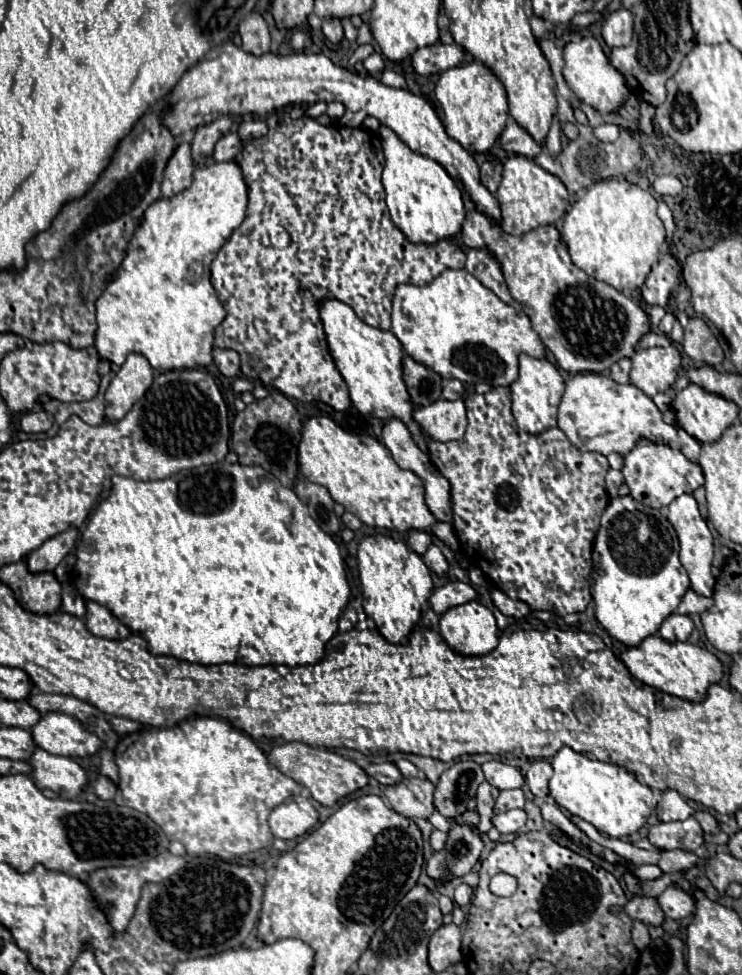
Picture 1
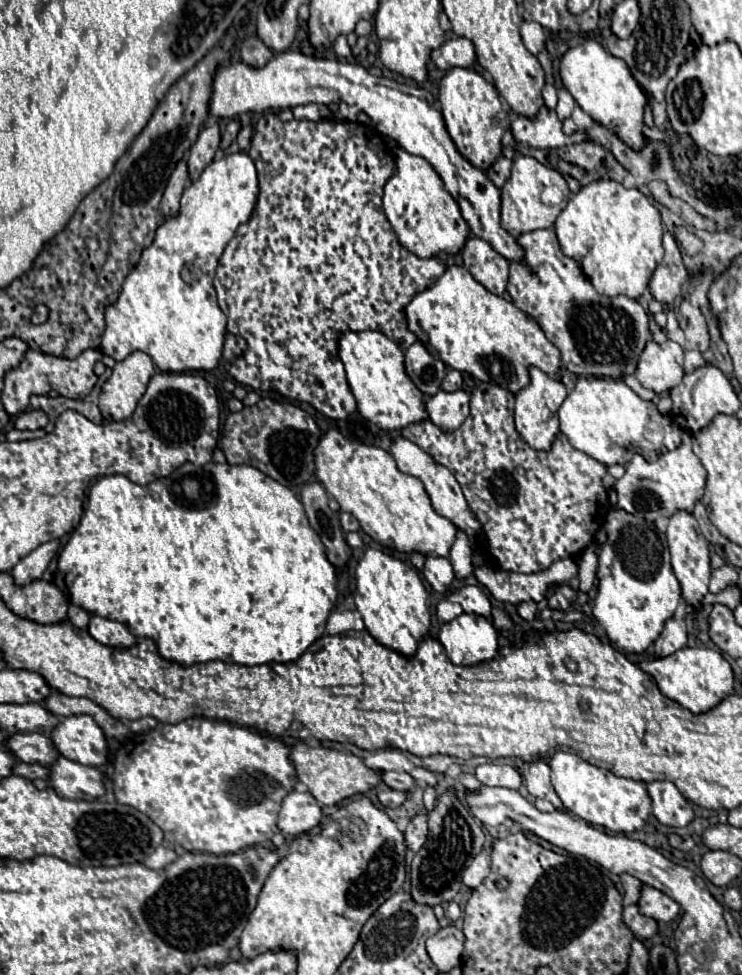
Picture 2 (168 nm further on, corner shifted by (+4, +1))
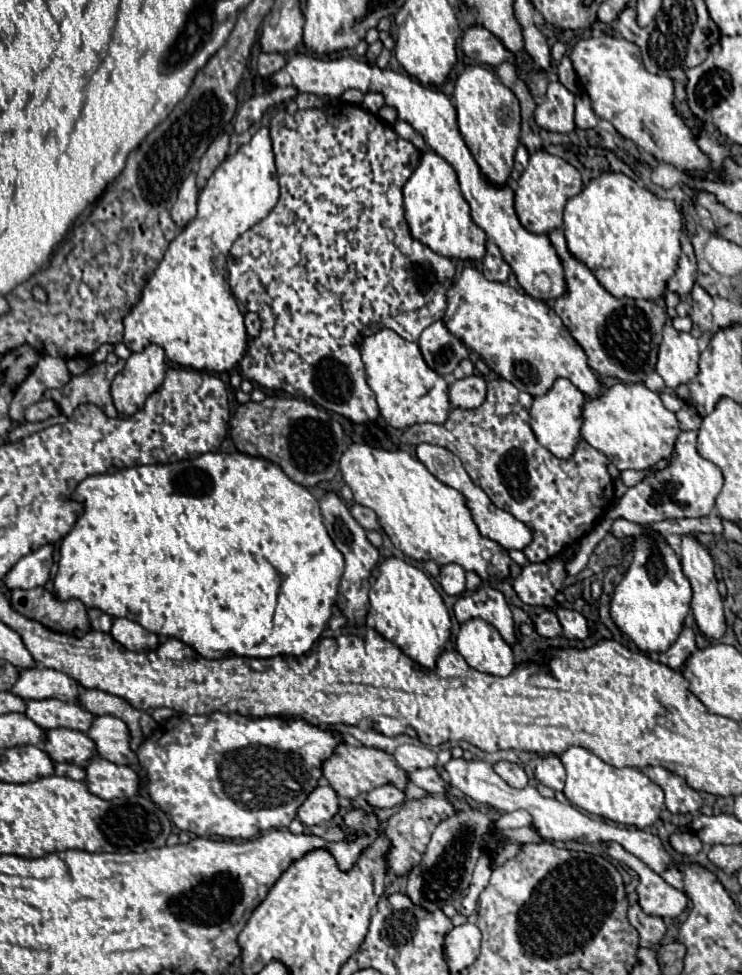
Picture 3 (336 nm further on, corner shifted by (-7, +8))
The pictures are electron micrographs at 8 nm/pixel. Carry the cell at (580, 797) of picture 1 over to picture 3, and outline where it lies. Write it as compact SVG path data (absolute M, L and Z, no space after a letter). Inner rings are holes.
M580 746L568 748L560 758L566 768L564 794L572 806L602 816L604 820L636 826L640 830L658 820L664 804L664 792L638 768L614 768Z

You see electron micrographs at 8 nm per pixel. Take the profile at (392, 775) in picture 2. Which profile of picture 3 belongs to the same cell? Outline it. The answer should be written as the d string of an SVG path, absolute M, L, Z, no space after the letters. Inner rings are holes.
M436 768L416 770L416 772L408 774L408 778L410 778L410 782L414 782L416 786L424 788L424 790L430 792L430 794L444 794L444 792L450 788L450 784L438 774Z

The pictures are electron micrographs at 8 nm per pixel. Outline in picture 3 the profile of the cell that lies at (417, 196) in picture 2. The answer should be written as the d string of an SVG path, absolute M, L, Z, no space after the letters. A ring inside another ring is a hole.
M434 150L422 152L418 168L404 186L404 210L410 232L416 240L436 254L460 260L482 260L486 254L486 232L470 218L470 206L464 200L454 168Z

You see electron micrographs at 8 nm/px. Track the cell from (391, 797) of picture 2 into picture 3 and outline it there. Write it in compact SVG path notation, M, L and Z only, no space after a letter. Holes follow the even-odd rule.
M378 786L374 788L372 792L368 792L366 796L366 802L374 808L392 808L392 806L398 806L402 804L406 798L404 798L404 792L398 790L396 786Z

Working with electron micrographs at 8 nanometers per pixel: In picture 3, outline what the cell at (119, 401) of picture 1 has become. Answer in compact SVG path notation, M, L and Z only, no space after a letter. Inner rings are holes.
M156 344L146 346L142 352L126 360L122 372L112 380L114 406L122 416L132 416L142 410L146 398L158 390L166 372L164 350Z

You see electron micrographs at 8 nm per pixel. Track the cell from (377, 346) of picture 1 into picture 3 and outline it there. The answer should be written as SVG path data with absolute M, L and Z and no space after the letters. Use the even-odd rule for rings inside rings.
M382 328L364 338L362 360L366 364L368 384L376 394L382 418L394 428L410 428L414 424L442 424L450 414L450 398L446 380L426 366L420 348L414 342L400 338L394 330Z

